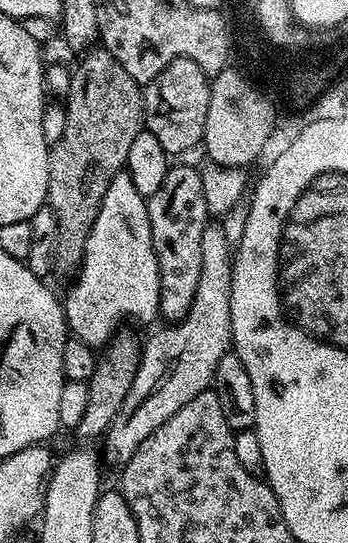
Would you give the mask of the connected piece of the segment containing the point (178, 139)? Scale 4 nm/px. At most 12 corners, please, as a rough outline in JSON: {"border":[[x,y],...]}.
{"border":[[175,58],[142,90],[169,156],[204,140],[210,78]]}

